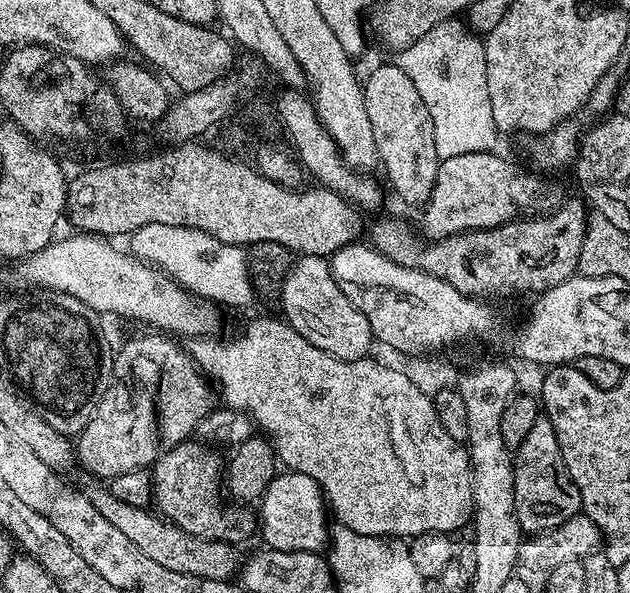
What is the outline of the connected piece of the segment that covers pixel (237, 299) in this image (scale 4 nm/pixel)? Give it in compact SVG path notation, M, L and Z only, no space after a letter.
M152 224L142 226L130 236L131 255L163 270L191 292L215 302L244 308L252 300L254 280L249 273L248 256L238 245L223 244L201 229Z

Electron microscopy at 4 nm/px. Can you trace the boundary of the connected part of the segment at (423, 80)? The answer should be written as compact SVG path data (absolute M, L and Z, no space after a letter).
M453 18L434 26L418 42L398 52L398 63L418 86L422 102L432 108L434 142L443 158L471 152L496 152L496 135L486 80L484 40L463 19Z

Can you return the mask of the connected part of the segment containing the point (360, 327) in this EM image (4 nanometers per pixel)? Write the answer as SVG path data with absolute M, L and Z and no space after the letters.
M301 255L284 277L283 288L284 293L280 296L281 302L284 303L283 319L287 320L294 330L298 330L298 334L302 334L302 338L306 338L314 346L318 346L318 350L329 352L339 360L363 360L371 353L368 351L372 346L374 347L374 339L370 322L352 305L350 298L346 298L346 294L342 294L338 282L334 282L332 277L332 265L325 257Z

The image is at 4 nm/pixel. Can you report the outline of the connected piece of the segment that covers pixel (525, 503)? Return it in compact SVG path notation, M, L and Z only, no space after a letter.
M541 418L534 422L530 434L526 434L526 442L519 446L518 455L520 461L517 459L514 464L514 506L525 533L549 532L551 528L562 526L570 518L581 515L580 491L566 470L554 426L548 419Z

